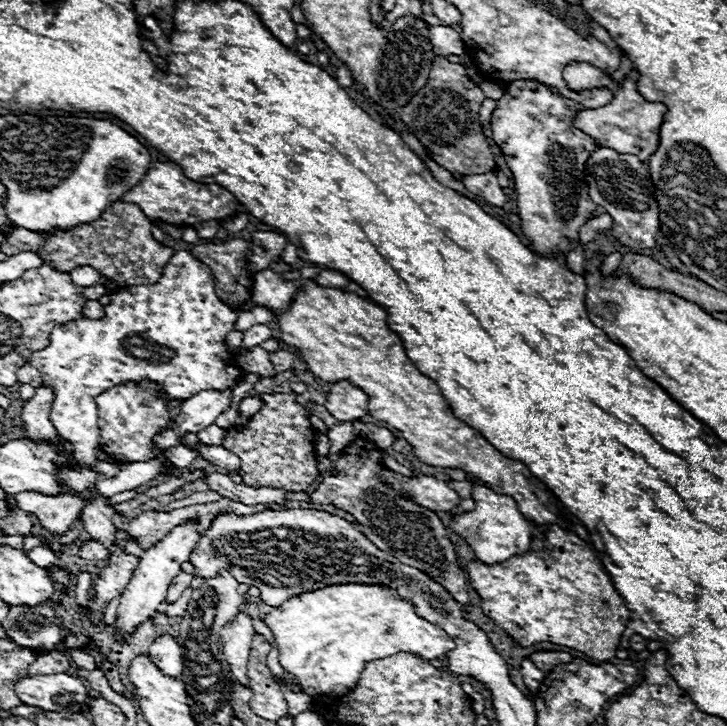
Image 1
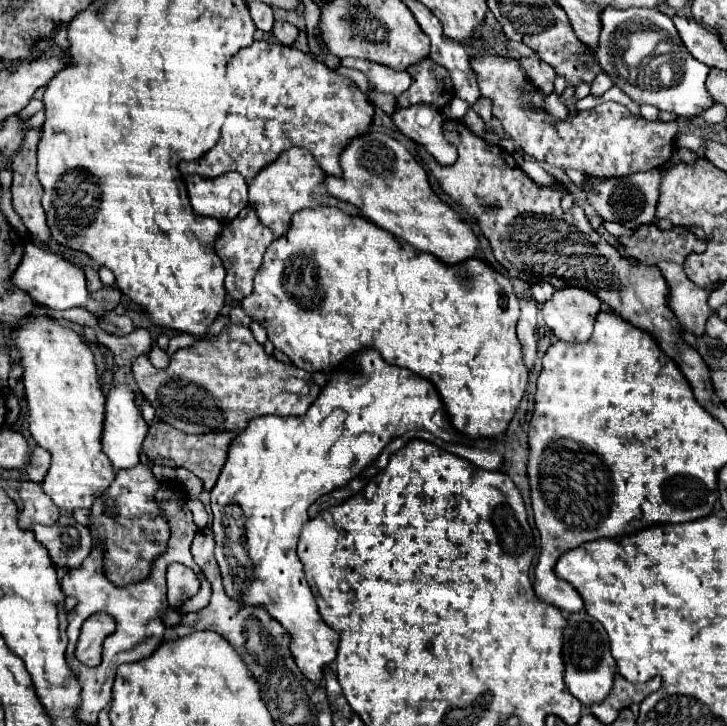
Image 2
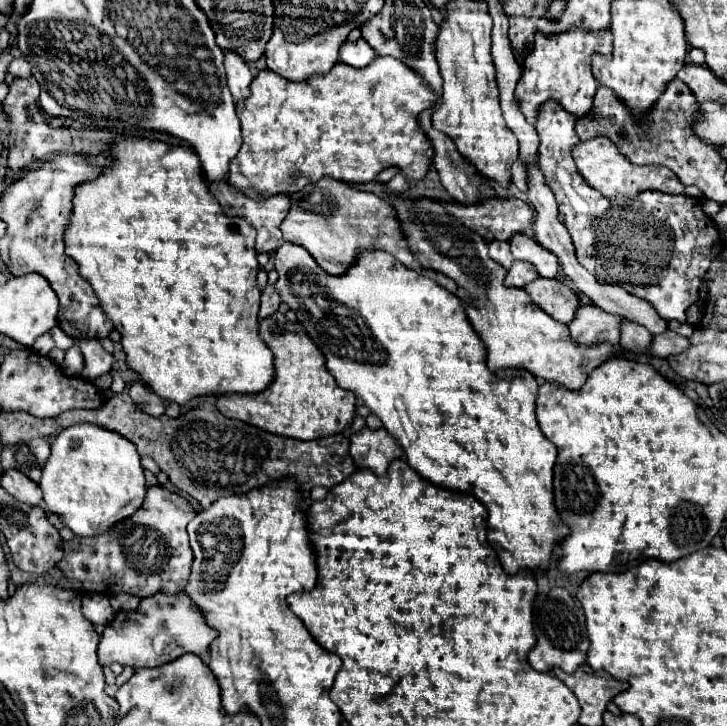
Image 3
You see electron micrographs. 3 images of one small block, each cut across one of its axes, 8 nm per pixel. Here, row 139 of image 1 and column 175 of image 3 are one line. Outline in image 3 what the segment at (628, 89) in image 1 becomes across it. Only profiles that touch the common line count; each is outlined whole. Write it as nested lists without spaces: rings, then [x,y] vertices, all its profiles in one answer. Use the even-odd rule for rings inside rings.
[[[184,590],[178,594],[158,592],[154,596],[142,598],[140,606],[134,612],[118,612],[116,618],[106,624],[104,636],[98,644],[98,662],[102,666],[116,662],[136,670],[154,668],[192,652],[208,664],[210,642],[218,636],[218,632],[210,628],[204,618],[204,612]]]

